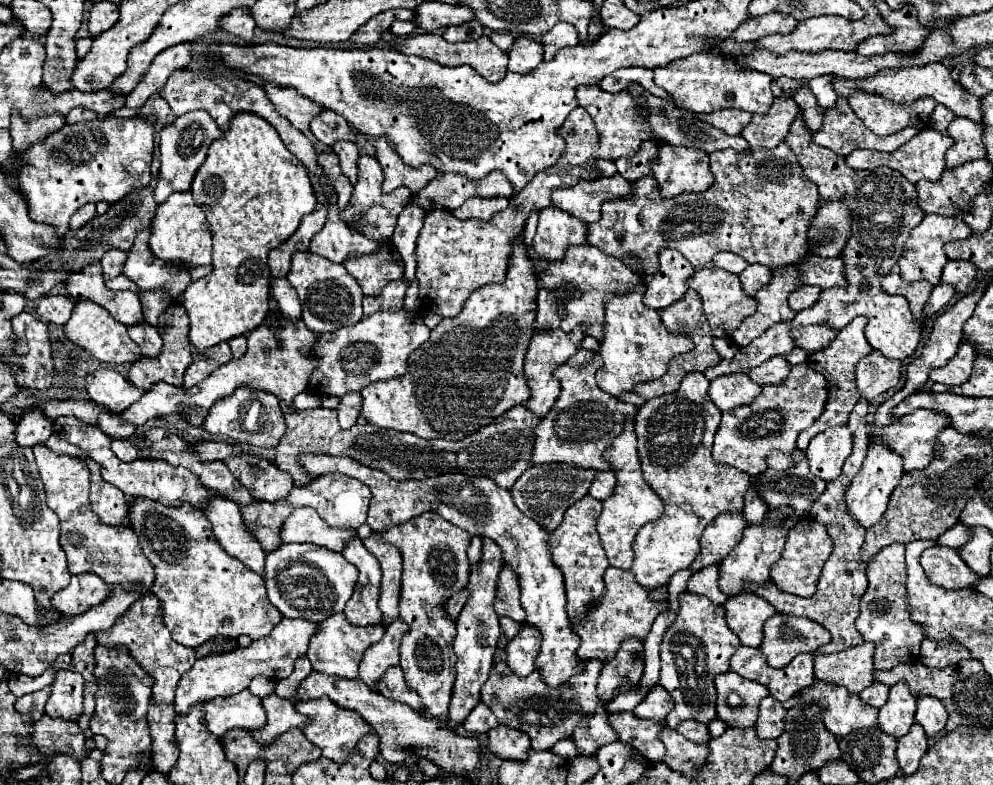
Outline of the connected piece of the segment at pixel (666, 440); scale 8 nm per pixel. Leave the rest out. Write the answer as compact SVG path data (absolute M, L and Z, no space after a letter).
M688 373L678 391L670 395L662 395L658 399L646 401L638 409L636 419L636 435L638 435L638 457L642 461L642 471L648 481L648 485L662 497L666 505L666 513L648 525L644 525L634 541L634 565L632 571L636 575L636 581L646 585L646 589L658 589L666 587L668 579L680 571L688 569L690 563L700 553L700 535L702 531L714 521L720 513L740 513L744 505L744 495L750 487L750 475L730 467L720 465L712 457L712 441L720 425L720 411L708 397L708 385L710 381L702 373Z

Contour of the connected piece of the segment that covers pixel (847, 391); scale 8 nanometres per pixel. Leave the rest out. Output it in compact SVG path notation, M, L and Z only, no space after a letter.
M856 317L852 323L848 323L848 325L836 335L836 339L834 339L828 347L818 349L816 353L810 353L810 355L808 355L808 367L812 367L814 371L822 373L822 375L828 379L828 383L830 383L830 395L828 395L826 411L822 413L822 417L820 417L812 427L805 429L804 433L798 437L798 449L806 451L806 447L808 447L808 443L810 443L810 437L814 437L814 435L826 431L826 429L830 429L830 427L846 425L850 411L852 411L854 405L858 403L860 393L858 393L858 389L856 389L856 385L854 385L854 365L856 365L856 361L860 361L862 357L866 357L866 355L872 351L870 343L866 341L864 327L866 327L866 317Z

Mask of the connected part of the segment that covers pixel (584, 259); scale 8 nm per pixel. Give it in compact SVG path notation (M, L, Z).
M574 245L568 247L562 261L548 261L548 267L538 273L538 285L542 289L554 291L556 301L564 305L566 315L560 323L560 329L572 331L580 323L588 323L586 333L592 337L602 337L604 321L604 297L606 293L626 293L634 289L640 279L620 261L614 259L592 245Z

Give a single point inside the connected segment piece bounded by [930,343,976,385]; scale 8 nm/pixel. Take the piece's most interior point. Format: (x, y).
(957, 370)

